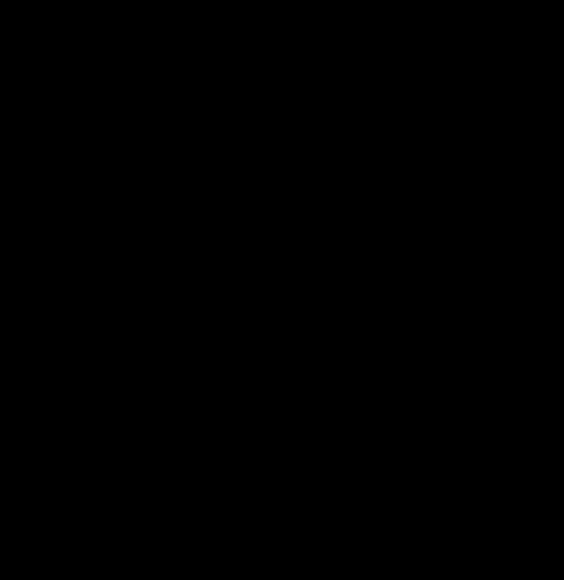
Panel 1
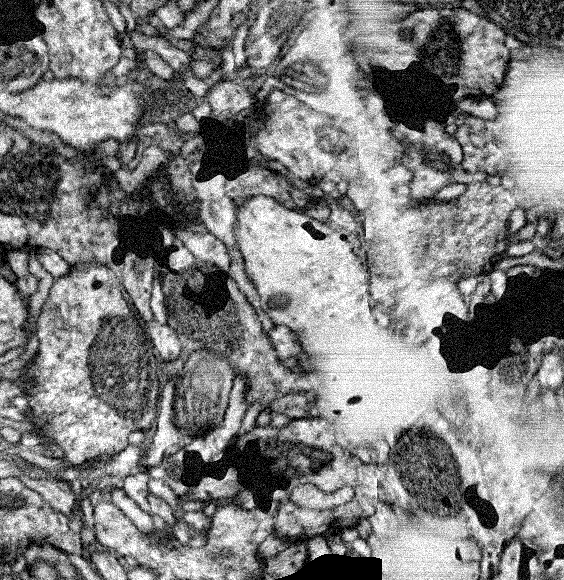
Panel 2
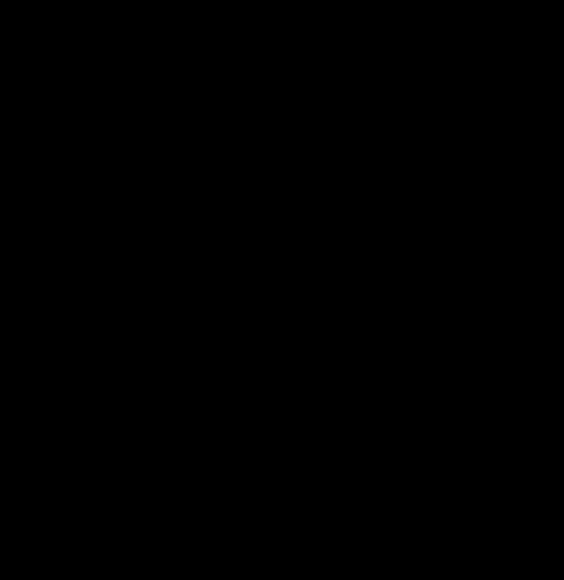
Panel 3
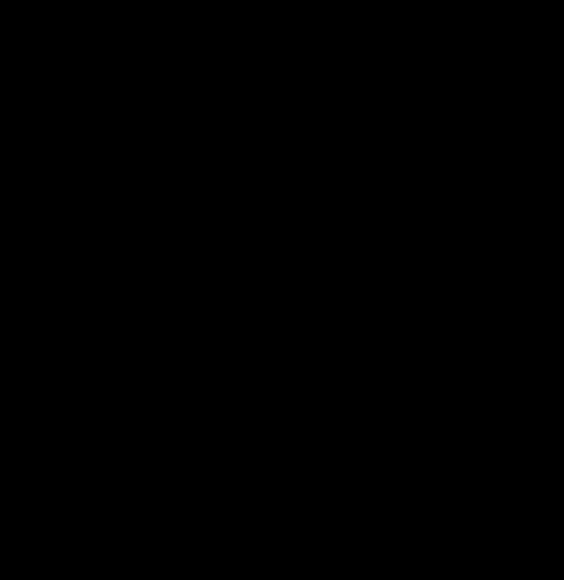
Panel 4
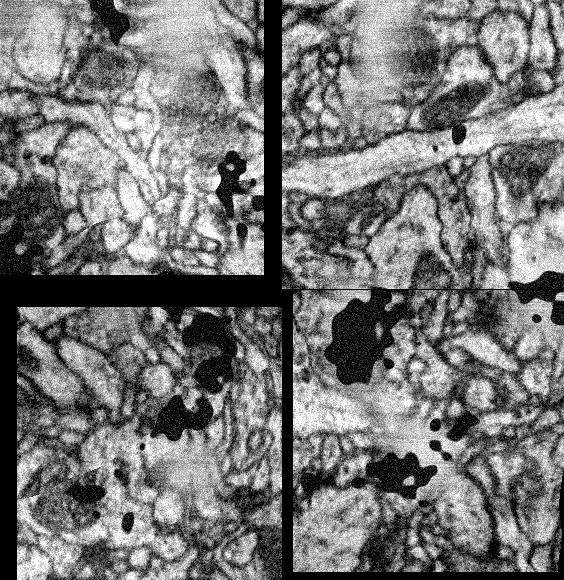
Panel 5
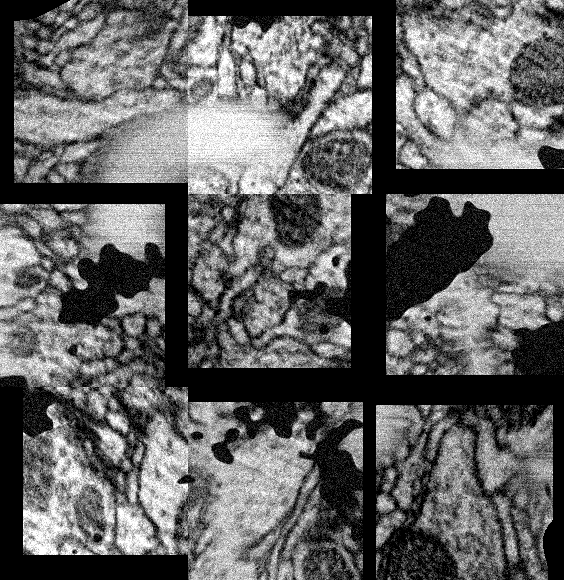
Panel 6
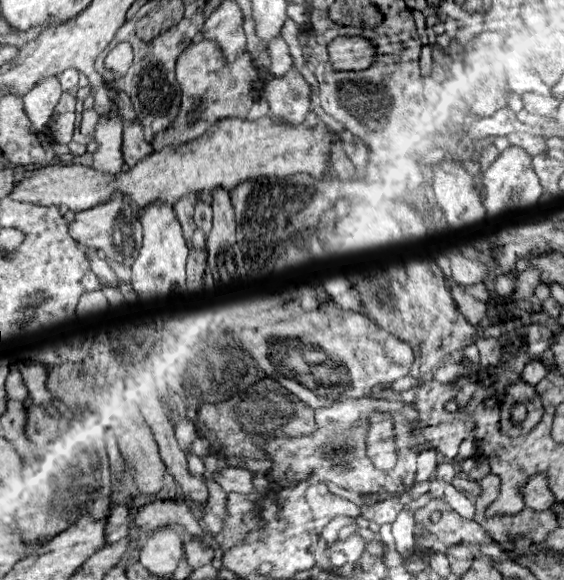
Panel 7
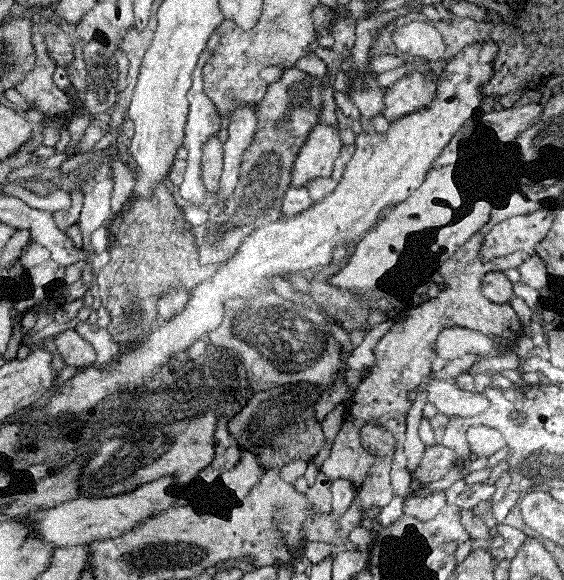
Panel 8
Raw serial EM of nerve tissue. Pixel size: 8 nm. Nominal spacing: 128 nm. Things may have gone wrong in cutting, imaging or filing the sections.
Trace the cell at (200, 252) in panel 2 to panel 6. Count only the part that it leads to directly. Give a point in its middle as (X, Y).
(258, 550)

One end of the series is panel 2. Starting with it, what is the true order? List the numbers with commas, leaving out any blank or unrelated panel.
2, 6, 5, 7, 8

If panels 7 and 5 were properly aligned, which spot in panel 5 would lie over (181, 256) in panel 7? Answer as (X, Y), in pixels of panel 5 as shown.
(436, 208)

